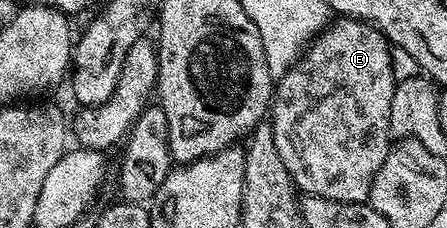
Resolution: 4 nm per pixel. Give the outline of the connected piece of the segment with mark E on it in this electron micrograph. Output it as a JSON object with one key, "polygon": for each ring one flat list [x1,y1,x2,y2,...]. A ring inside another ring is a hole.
{"polygon":[[338,16,309,42,297,64,276,82,271,106,275,148,279,151,279,159,283,159,283,167,287,167,293,184,302,194,347,203,369,200,371,183,389,154,391,99,397,82,397,76,393,74,393,49,388,38,366,21]]}

